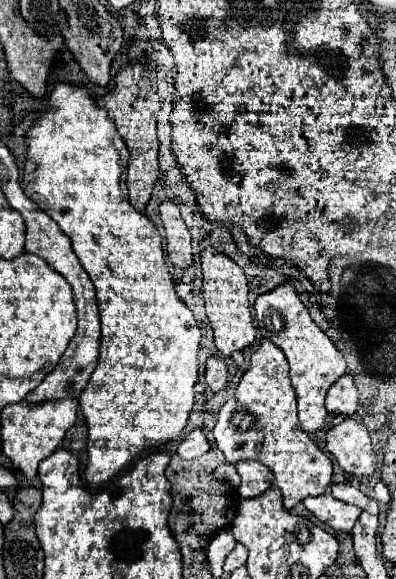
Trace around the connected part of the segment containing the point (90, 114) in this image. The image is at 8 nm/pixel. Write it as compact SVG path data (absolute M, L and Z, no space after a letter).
M58 83L52 93L50 93L50 109L48 113L44 113L40 117L40 123L30 125L28 133L26 133L26 163L24 163L24 177L22 177L22 189L24 193L44 211L48 213L48 217L52 217L58 227L70 237L72 241L72 249L76 253L76 257L80 259L82 267L86 269L86 273L90 275L94 287L96 287L96 299L98 299L98 309L100 309L100 323L102 323L102 339L100 339L100 359L98 359L98 367L92 373L90 383L86 385L86 389L80 395L80 407L82 413L86 417L86 425L88 425L88 467L86 467L86 481L90 485L100 485L106 483L110 477L118 475L126 465L132 463L132 459L136 455L140 455L144 449L148 447L156 447L156 445L164 445L172 439L176 439L180 435L180 431L186 427L190 409L194 405L194 385L198 381L198 343L200 343L200 329L196 327L196 319L192 315L192 311L176 297L174 291L174 283L172 277L168 273L166 261L164 261L164 251L162 251L162 239L158 229L154 227L154 223L142 215L138 209L134 209L128 201L128 189L124 185L124 177L126 177L126 165L128 165L128 147L124 143L124 139L120 137L120 133L116 131L114 121L106 115L106 109L98 107L94 103L94 99L90 97L90 93L82 87L82 85L72 85L72 83Z

